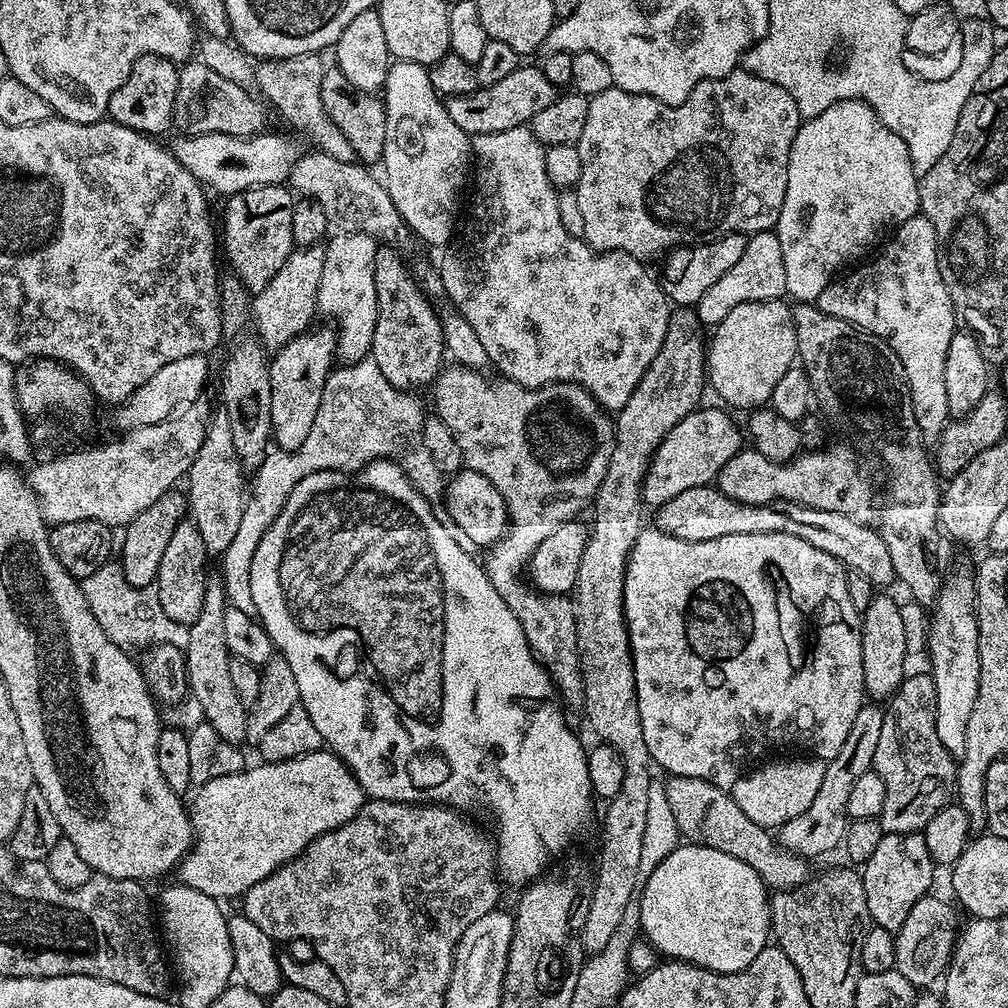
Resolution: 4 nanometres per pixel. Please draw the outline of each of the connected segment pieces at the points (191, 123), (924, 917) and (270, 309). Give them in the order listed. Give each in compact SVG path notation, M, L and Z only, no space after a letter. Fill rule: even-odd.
M201 62L192 63L185 63L179 69L180 81L172 111L175 127L185 128L188 131L185 133L192 136L204 136L211 132L245 138L257 135L263 129L260 127L264 124L265 105L259 99L251 97L240 84L216 74L209 66Z
M929 894L914 902L913 909L902 922L895 935L896 962L895 967L918 990L931 989L935 980L945 975L950 965L956 943L954 930L955 914L952 908L937 894Z
M313 246L293 251L291 258L270 278L270 286L255 293L250 300L250 320L256 323L256 332L260 335L259 343L265 349L275 350L286 346L301 332L309 331L312 315L317 315L316 298L318 278L322 274L324 248Z

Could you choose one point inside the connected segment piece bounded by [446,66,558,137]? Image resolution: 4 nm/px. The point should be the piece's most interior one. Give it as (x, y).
(512, 103)

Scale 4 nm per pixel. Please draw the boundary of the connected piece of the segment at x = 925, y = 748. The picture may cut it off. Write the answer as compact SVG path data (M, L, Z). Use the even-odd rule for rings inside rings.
M927 671L905 675L888 706L872 763L882 782L886 782L886 806L882 806L878 819L886 834L920 832L949 803L956 786L957 761L942 746L936 729L934 678Z

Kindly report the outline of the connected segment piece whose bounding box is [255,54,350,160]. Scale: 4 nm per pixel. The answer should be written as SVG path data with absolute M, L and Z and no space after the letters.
M319 55L295 56L281 60L265 60L255 65L258 86L263 92L263 99L276 107L276 112L288 124L301 128L312 135L312 140L319 151L332 155L336 159L348 160L350 149L330 123L326 106L322 106L322 78L326 67Z

